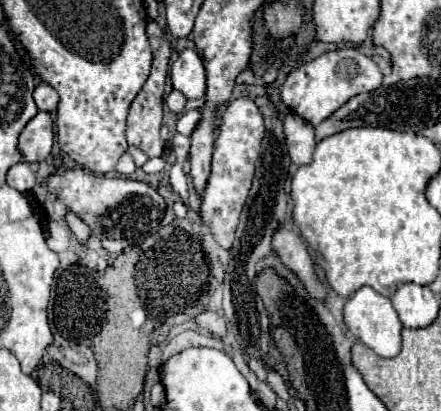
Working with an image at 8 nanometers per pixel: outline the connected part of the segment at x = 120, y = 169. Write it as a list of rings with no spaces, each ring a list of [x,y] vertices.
[[[126,152],[126,154],[120,158],[120,162],[116,164],[116,172],[118,172],[118,174],[128,176],[128,174],[132,174],[134,170],[136,170],[136,164],[134,164],[134,160],[130,158],[130,154]]]

